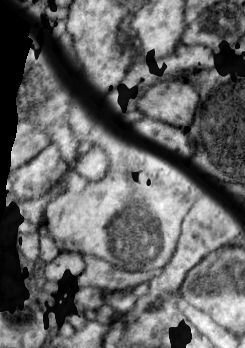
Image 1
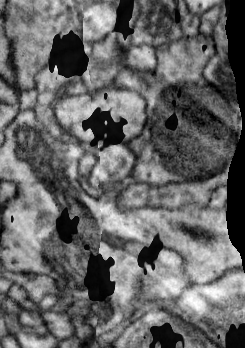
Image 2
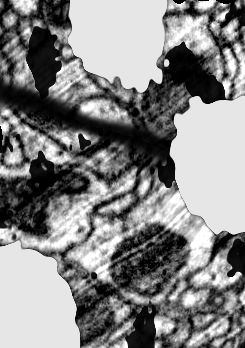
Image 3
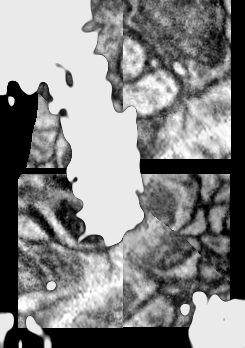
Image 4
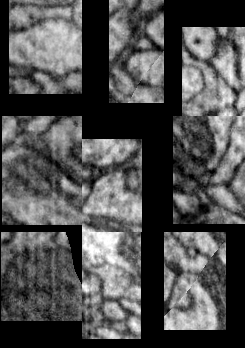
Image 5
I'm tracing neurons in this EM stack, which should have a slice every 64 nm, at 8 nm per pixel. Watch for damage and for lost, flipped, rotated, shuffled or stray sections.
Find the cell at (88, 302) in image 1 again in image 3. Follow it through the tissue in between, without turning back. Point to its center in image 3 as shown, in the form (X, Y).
(199, 320)

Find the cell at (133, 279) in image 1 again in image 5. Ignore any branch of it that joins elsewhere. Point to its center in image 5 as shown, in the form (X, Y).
(115, 285)

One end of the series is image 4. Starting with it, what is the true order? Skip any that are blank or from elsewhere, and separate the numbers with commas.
4, 3, 2, 5, 1

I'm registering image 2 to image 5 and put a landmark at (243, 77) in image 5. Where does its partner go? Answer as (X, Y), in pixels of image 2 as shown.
(26, 82)

